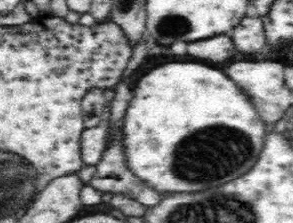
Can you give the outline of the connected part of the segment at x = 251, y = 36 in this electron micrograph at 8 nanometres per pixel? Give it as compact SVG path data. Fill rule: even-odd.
M245 17L233 31L231 39L241 53L263 52L266 48L266 35L263 29L263 19L259 17Z

